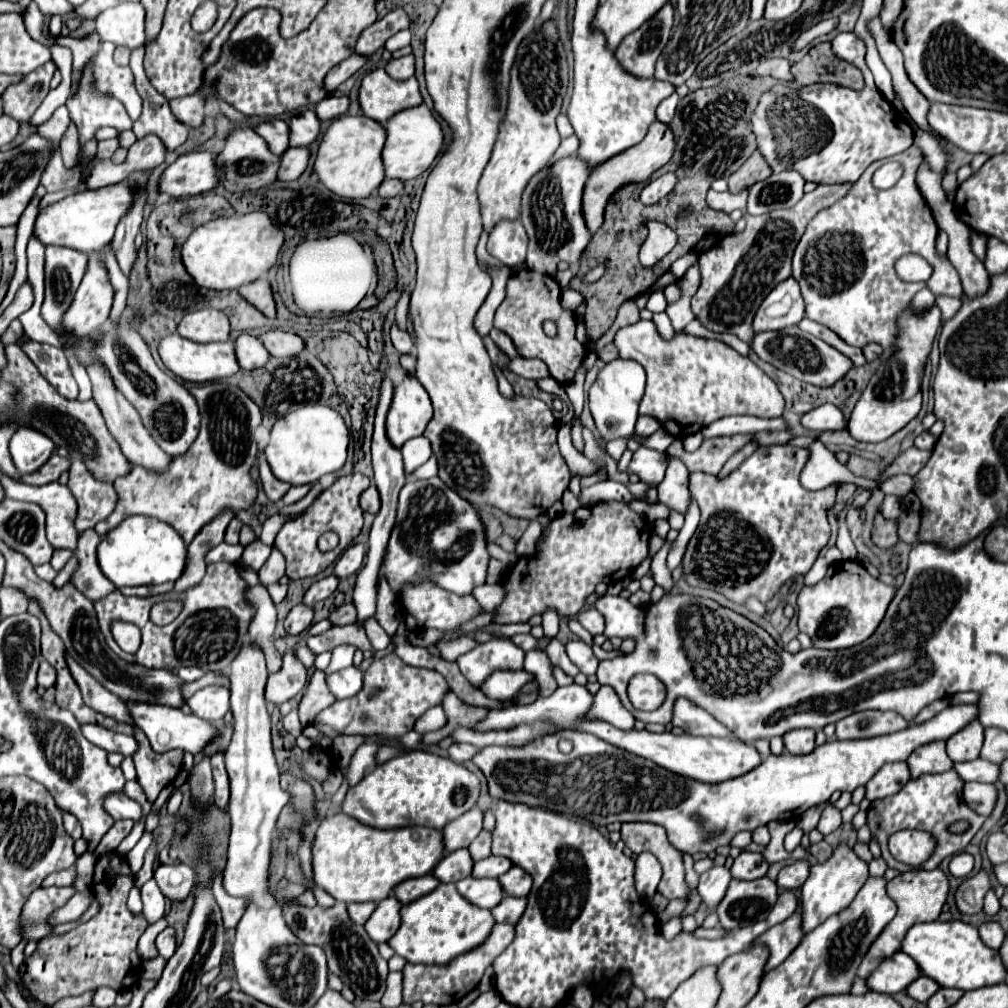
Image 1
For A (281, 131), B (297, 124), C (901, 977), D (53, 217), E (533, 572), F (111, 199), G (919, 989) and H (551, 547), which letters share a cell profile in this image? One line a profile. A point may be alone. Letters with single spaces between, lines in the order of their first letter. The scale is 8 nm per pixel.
A
B
C
D F
E H
G

